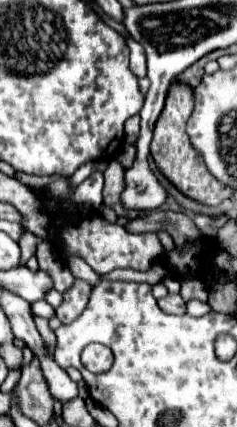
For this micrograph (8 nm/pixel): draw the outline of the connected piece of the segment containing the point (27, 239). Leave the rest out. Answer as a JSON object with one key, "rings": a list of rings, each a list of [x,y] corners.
{"rings":[[[24,232],[24,234],[22,234],[22,238],[18,240],[18,246],[20,246],[20,250],[22,250],[20,264],[26,264],[26,260],[36,252],[36,242],[38,242],[38,238],[36,238],[34,234],[30,234],[30,232]]]}

